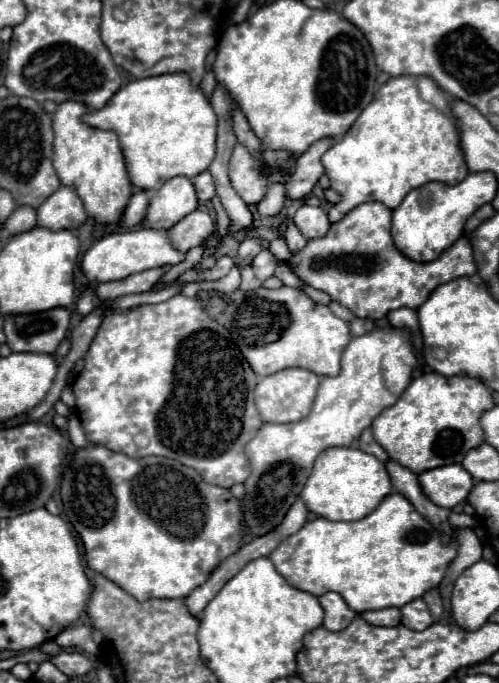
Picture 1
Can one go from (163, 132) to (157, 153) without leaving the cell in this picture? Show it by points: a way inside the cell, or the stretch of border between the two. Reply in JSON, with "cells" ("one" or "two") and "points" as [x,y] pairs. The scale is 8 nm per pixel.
{"cells":"one","points":[[154,152]]}

